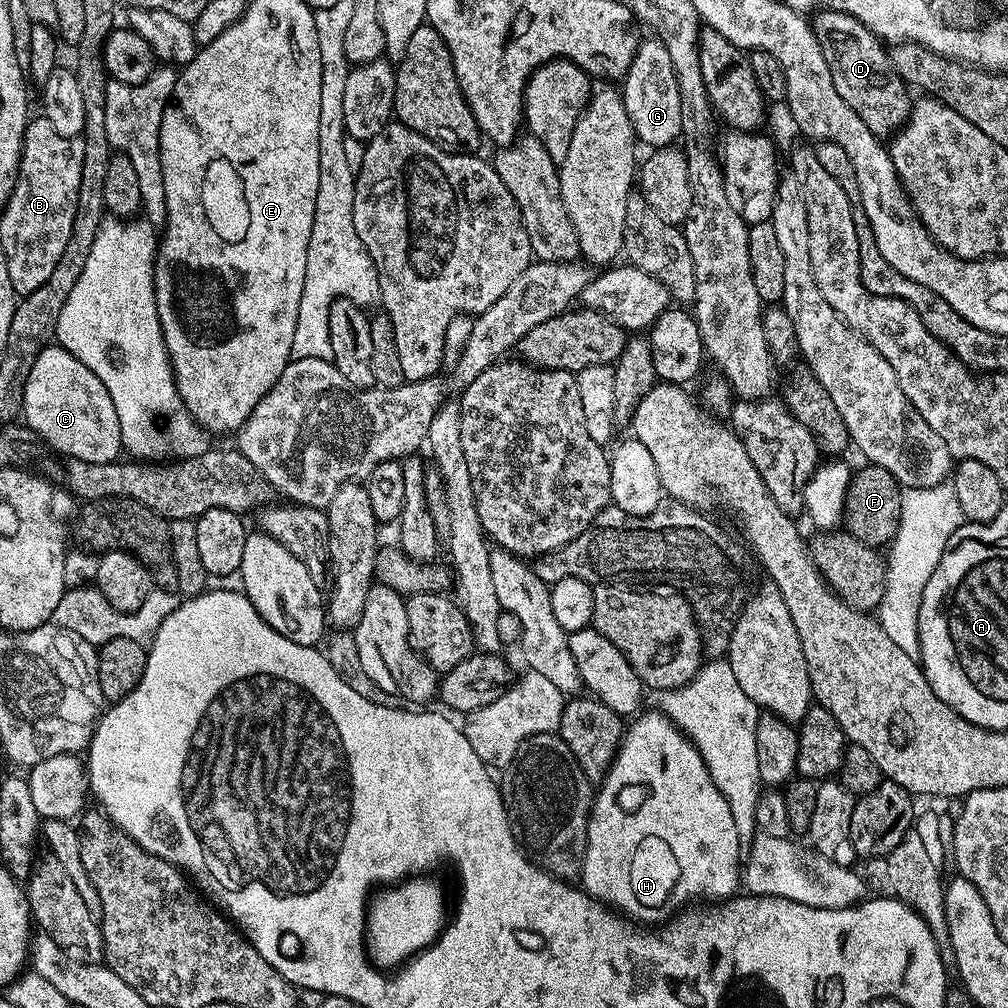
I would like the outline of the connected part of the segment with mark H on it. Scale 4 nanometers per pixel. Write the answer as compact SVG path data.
M659 711L639 716L627 725L620 749L595 789L579 879L584 880L583 891L593 901L603 902L629 921L660 926L688 906L683 904L690 903L692 896L705 896L712 900L708 902L723 902L737 895L739 888L736 887L742 884L742 865L729 797L714 786L696 745Z

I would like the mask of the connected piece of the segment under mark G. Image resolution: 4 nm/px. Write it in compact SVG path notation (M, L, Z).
M649 38L641 39L636 46L636 53L630 62L630 70L622 77L622 95L626 114L630 118L630 126L634 130L637 141L641 145L649 144L649 149L667 148L677 143L683 133L681 99L678 92L678 78L674 66L670 62L670 54L660 40Z

